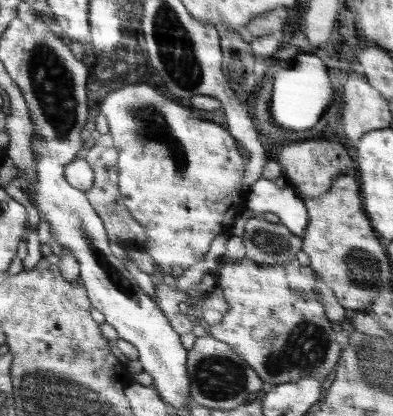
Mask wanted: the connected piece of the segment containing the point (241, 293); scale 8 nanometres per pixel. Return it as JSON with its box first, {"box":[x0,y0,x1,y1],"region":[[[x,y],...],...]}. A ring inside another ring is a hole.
{"box":[207,257,341,387],"region":[[[244,257],[240,260],[226,260],[219,267],[216,282],[224,293],[229,309],[220,324],[207,326],[210,335],[226,342],[256,371],[263,382],[272,387],[308,377],[314,377],[322,384],[328,373],[335,368],[341,349],[332,322],[325,315],[317,289],[317,273],[313,269],[302,266],[296,258],[280,265],[261,265]]]}

